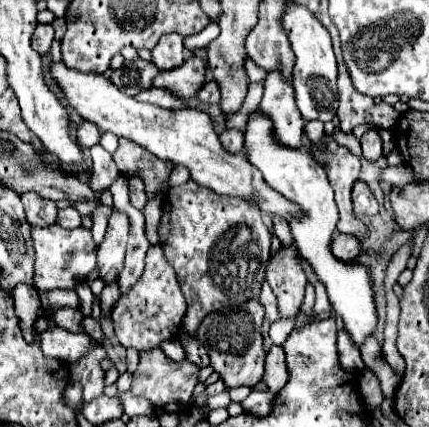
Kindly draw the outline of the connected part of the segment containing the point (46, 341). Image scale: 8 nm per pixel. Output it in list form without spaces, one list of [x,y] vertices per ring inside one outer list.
[[[59,326],[41,334],[43,354],[67,364],[73,364],[81,354],[87,354],[89,346],[93,346],[93,342],[89,342],[89,336],[71,334],[69,330],[61,330]]]

